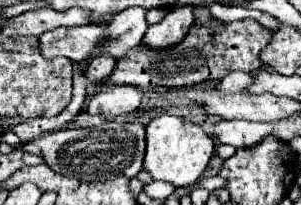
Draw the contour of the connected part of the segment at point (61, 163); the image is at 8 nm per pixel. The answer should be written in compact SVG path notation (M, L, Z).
M105 122L103 126L89 130L89 128L67 128L57 130L47 136L35 138L21 146L29 154L37 154L45 158L47 166L55 170L61 176L77 178L77 180L101 180L101 178L113 178L117 174L125 174L125 178L137 176L137 172L143 168L143 154L145 154L145 126L143 124L123 124L123 122Z

